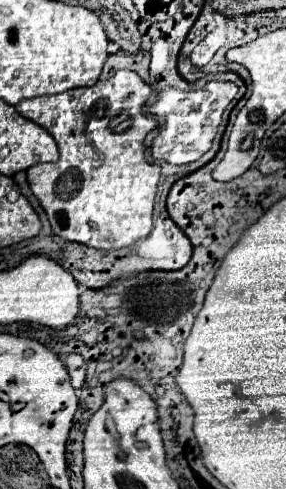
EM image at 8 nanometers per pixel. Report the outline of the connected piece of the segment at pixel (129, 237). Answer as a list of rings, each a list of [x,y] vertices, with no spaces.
[[[122,69],[92,87],[78,87],[56,95],[24,99],[16,105],[16,111],[42,125],[60,149],[60,159],[56,163],[36,163],[28,169],[30,189],[44,207],[54,235],[80,245],[90,245],[94,249],[132,247],[140,239],[148,237],[152,231],[152,207],[160,179],[160,167],[144,159],[144,139],[158,125],[158,121],[146,117],[144,111],[150,93],[150,85],[146,85],[134,71]]]

